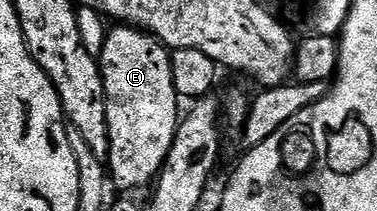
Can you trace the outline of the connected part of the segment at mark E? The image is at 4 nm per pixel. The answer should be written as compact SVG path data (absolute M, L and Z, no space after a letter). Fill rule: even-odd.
M118 24L113 28L107 29L106 43L102 49L100 55L100 65L102 67L102 79L104 80L104 92L106 93L106 99L108 100L108 136L110 137L110 157L108 159L108 174L112 179L113 185L115 184L122 189L122 192L130 192L126 190L134 190L136 188L142 188L146 185L149 187L158 175L162 173L162 166L166 163L166 157L168 152L172 148L174 143L174 137L178 131L178 123L180 121L180 110L178 114L178 105L180 105L180 99L176 88L174 87L174 73L172 72L172 64L170 59L172 57L171 51L167 47L163 46L157 38L146 33L145 30L138 29L137 26L131 26L129 24Z

